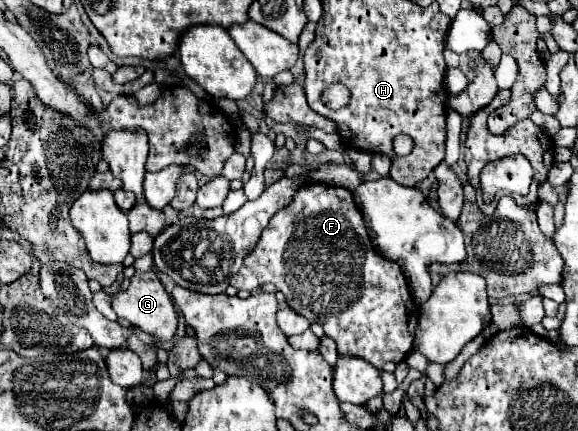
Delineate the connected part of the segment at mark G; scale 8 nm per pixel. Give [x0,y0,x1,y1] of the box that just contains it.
[112,271,178,341]

